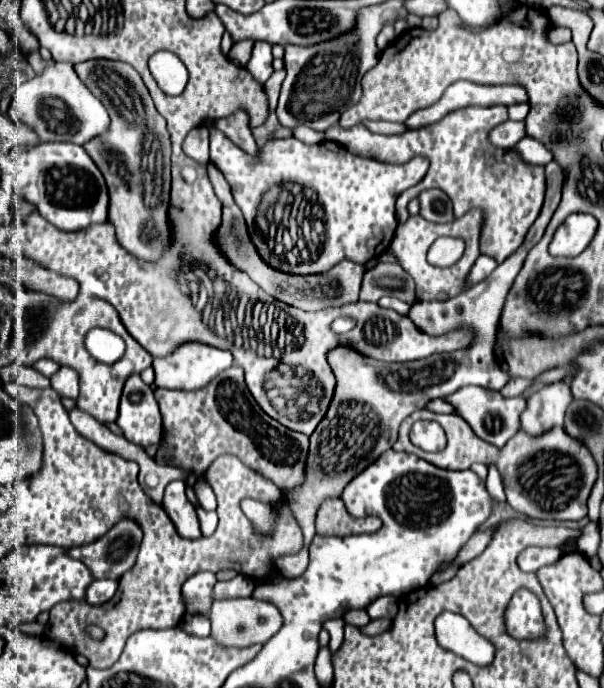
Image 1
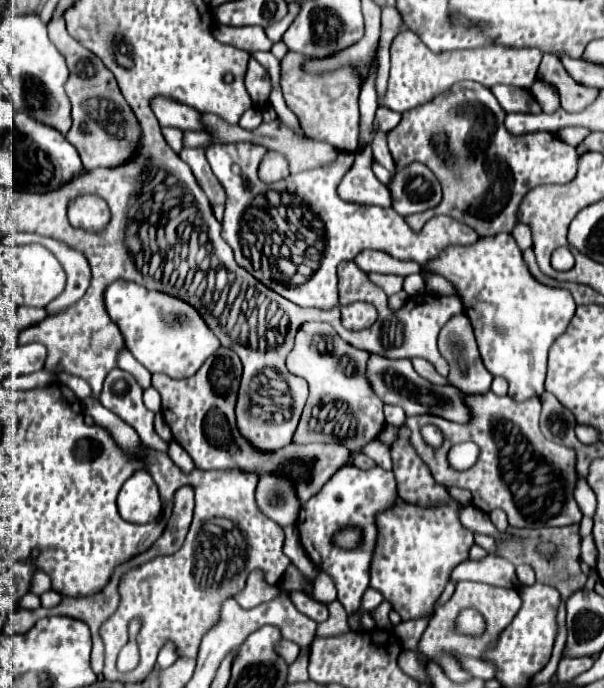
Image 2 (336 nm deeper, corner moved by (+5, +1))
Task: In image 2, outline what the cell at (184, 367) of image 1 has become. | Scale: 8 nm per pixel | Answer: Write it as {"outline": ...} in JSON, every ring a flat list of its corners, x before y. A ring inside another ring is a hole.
{"outline":[[117,280,111,286,107,286,105,290,105,306,107,312,111,316,111,320,119,326,123,338,125,338,125,346,127,350,151,372,161,372,167,374,171,378,187,378,193,376,203,362,215,354,215,350,219,350,221,342,215,338,215,334,209,330,209,326,203,322,203,318,199,316,199,312,189,306,187,302,167,296,163,292,155,292,155,290,147,290,135,282,125,282,125,280]]}

